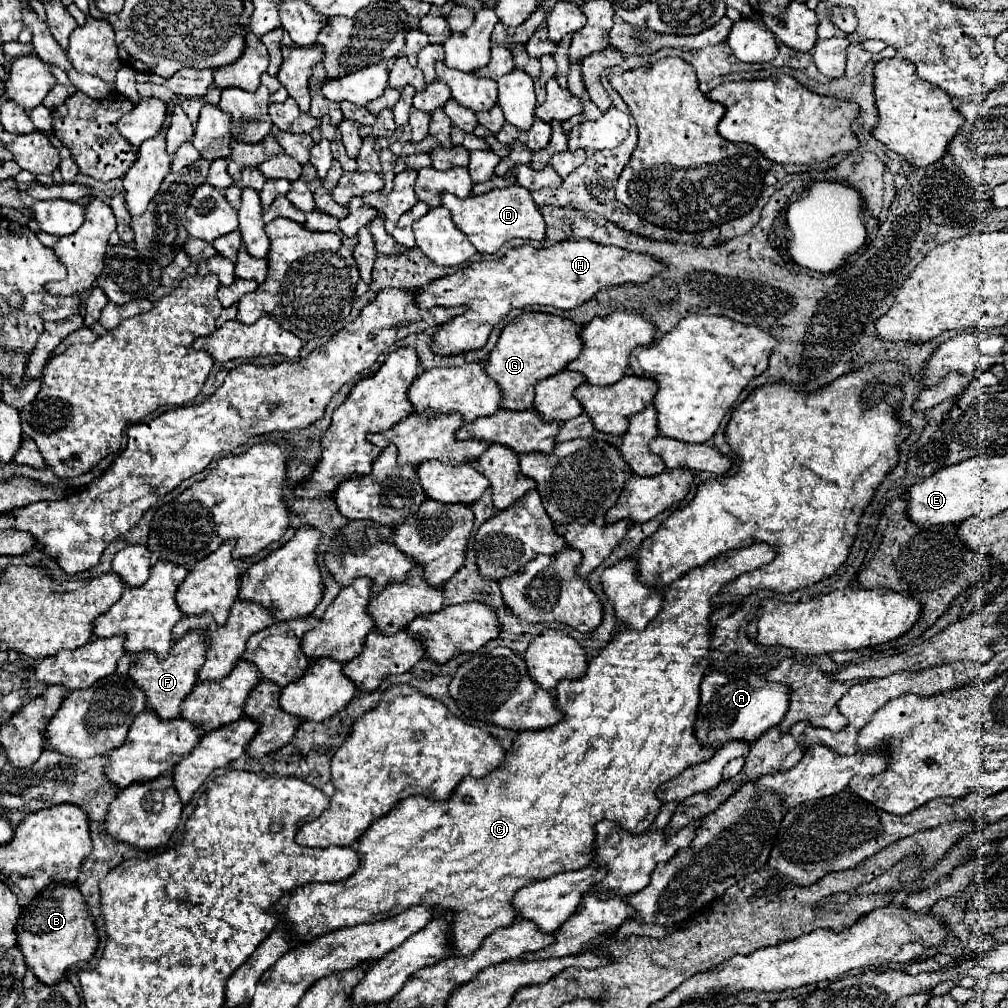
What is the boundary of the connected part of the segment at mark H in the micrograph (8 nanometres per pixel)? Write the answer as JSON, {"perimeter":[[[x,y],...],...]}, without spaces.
{"perimeter":[[[579,239],[579,241],[559,241],[551,247],[535,249],[533,245],[521,245],[511,251],[507,251],[505,257],[497,261],[477,261],[465,269],[459,269],[453,275],[447,275],[443,279],[435,279],[427,287],[417,289],[417,305],[419,307],[455,307],[455,305],[467,305],[467,313],[451,319],[441,327],[439,333],[435,333],[435,349],[439,353],[465,353],[471,349],[481,349],[487,343],[487,337],[491,329],[513,309],[523,309],[527,305],[551,305],[559,309],[573,309],[577,305],[583,305],[589,301],[595,293],[599,293],[605,287],[611,285],[623,285],[623,283],[647,283],[661,271],[665,271],[667,265],[663,261],[655,259],[647,253],[633,253],[621,247],[613,245],[601,245],[591,239]]]}

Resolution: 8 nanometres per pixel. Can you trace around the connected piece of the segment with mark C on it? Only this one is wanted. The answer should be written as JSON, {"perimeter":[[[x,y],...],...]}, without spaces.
{"perimeter":[[[753,543],[753,545],[743,547],[743,549],[727,551],[719,557],[711,559],[709,563],[691,569],[689,573],[685,573],[677,581],[673,581],[665,589],[665,601],[663,601],[663,607],[661,607],[659,615],[641,633],[631,629],[631,627],[621,627],[621,631],[599,651],[599,655],[589,661],[587,673],[581,679],[575,679],[575,681],[563,679],[563,681],[559,681],[559,685],[557,685],[557,705],[563,711],[563,721],[559,721],[557,725],[553,725],[549,729],[521,731],[517,735],[513,747],[505,753],[503,765],[499,765],[495,771],[491,771],[489,775],[485,775],[481,779],[465,777],[455,787],[455,793],[451,793],[451,797],[445,799],[445,801],[437,801],[437,799],[423,797],[423,795],[413,795],[413,797],[407,797],[407,799],[399,801],[393,807],[393,811],[389,811],[385,817],[373,821],[371,827],[363,833],[363,837],[359,839],[359,849],[357,849],[359,861],[361,861],[359,869],[351,877],[347,877],[345,881],[311,883],[311,885],[303,885],[303,887],[295,889],[295,893],[287,893],[287,897],[283,897],[283,901],[279,901],[279,905],[275,909],[279,909],[279,913],[283,915],[283,923],[291,925],[293,939],[295,941],[309,941],[313,937],[325,935],[325,933],[341,929],[341,927],[351,927],[351,925],[357,925],[357,923],[371,923],[371,921],[387,919],[387,917],[393,917],[395,913],[405,911],[409,905],[425,903],[425,905],[433,905],[441,911],[455,911],[455,923],[453,923],[453,949],[455,949],[455,955],[471,955],[475,949],[479,949],[483,939],[489,937],[493,931],[509,927],[517,921],[517,911],[513,907],[513,897],[521,887],[525,887],[533,881],[549,879],[549,877],[553,877],[557,873],[563,873],[563,871],[583,869],[593,861],[593,857],[595,857],[595,823],[597,821],[603,821],[603,819],[615,821],[631,833],[641,833],[641,831],[649,829],[653,825],[655,817],[659,815],[661,805],[663,805],[663,801],[659,801],[659,797],[657,797],[659,785],[663,785],[663,781],[669,781],[671,777],[679,775],[689,765],[707,761],[717,751],[713,745],[701,743],[695,735],[695,721],[697,721],[697,709],[699,709],[699,683],[703,679],[703,673],[709,667],[709,653],[711,653],[711,641],[713,641],[713,631],[709,629],[709,619],[715,611],[713,597],[717,597],[721,593],[721,589],[725,585],[729,585],[731,581],[735,581],[739,575],[743,575],[751,569],[759,569],[759,567],[771,563],[773,559],[775,559],[775,547],[773,545]]]}

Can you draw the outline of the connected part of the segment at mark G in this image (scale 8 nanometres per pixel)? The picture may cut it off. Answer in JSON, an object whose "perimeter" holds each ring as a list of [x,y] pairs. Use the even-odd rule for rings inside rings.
{"perimeter":[[[525,313],[503,327],[495,349],[491,351],[485,369],[503,391],[503,405],[511,411],[523,411],[533,407],[535,385],[553,373],[559,373],[571,363],[583,349],[581,341],[583,325],[571,319],[563,319],[549,313]]]}

